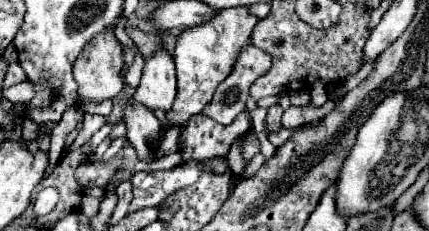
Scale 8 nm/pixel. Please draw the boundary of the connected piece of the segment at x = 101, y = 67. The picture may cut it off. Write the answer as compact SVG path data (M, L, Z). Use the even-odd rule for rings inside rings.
M111 27L111 31L103 31L103 35L95 35L95 39L91 39L91 43L83 49L83 55L79 55L79 59L75 61L73 67L73 77L79 85L79 99L85 101L103 101L103 99L113 99L121 89L123 89L123 67L125 67L125 51L121 41L117 41L115 37L115 27Z

